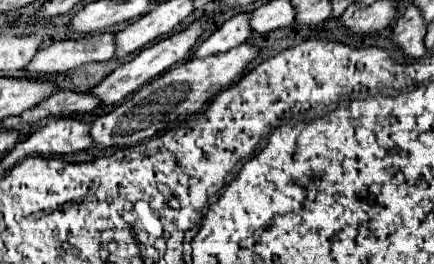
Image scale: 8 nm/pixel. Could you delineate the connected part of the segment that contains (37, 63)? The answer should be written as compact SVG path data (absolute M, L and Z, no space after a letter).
M111 33L101 35L85 35L81 39L65 39L51 43L45 49L39 49L37 55L29 61L25 71L31 77L37 75L53 75L53 73L69 73L85 63L107 61L115 53Z

